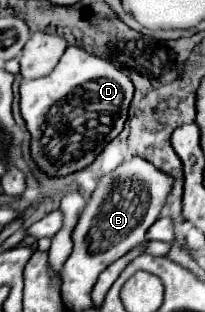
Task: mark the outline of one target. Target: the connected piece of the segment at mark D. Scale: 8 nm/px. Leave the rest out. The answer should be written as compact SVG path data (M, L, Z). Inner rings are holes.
M68 47L48 77L22 81L20 85L20 113L32 135L30 155L38 169L48 177L68 177L86 169L104 151L104 147L116 139L128 117L128 105L132 101L132 81L116 69L110 61L104 61L84 49Z

